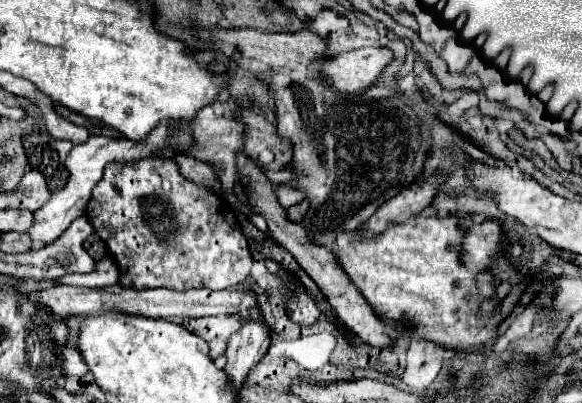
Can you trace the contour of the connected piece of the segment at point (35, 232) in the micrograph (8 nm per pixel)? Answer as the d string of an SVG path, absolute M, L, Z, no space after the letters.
M161 122L161 126L157 126L157 130L153 130L153 134L149 134L149 146L145 146L143 142L129 142L129 138L121 136L121 138L109 138L109 136L91 136L87 142L73 146L71 154L65 160L65 168L69 170L69 182L61 192L53 192L49 202L39 208L37 212L33 212L33 226L29 228L29 238L31 238L31 250L41 250L45 246L49 246L53 240L57 240L67 226L79 218L85 212L85 206L91 198L91 190L93 186L103 178L103 168L109 162L139 162L143 158L155 156L161 150L169 148L169 126L165 126L165 122Z

